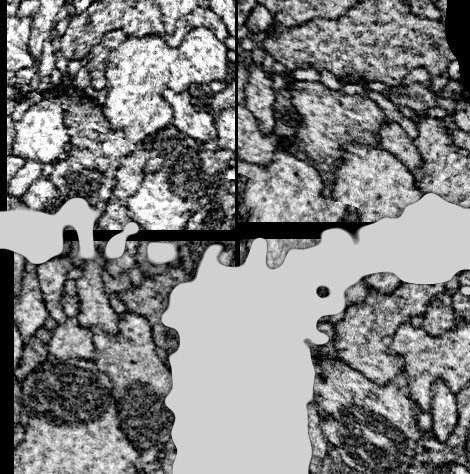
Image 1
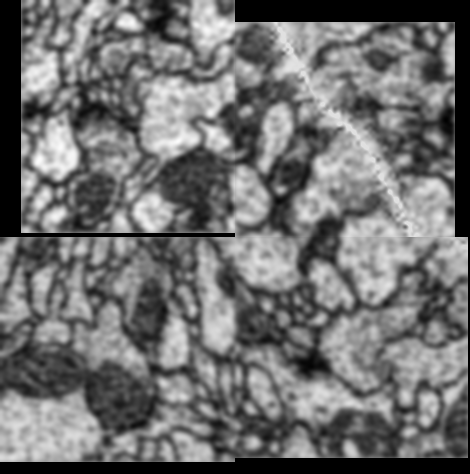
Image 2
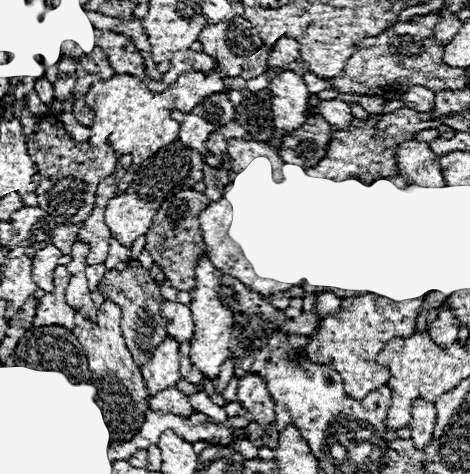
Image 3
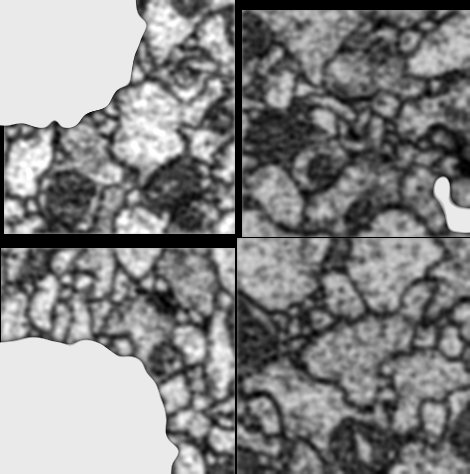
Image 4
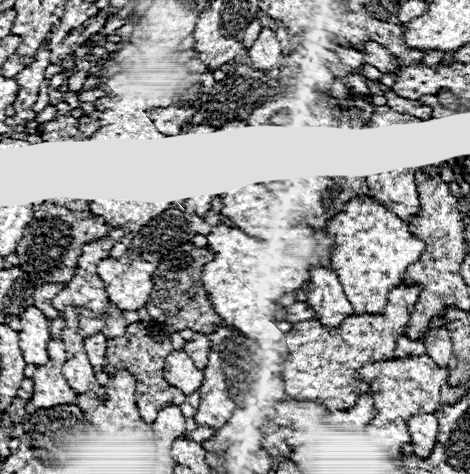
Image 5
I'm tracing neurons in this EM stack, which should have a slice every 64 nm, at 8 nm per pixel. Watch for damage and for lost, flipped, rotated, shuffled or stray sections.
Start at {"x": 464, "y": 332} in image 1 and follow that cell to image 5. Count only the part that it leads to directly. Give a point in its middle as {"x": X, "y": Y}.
{"x": 404, "y": 388}

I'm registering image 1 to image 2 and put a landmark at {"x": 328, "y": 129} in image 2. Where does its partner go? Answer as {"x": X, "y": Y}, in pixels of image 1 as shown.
{"x": 310, "y": 88}

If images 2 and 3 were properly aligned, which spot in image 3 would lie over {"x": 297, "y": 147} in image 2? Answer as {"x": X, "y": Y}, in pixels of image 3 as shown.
{"x": 308, "y": 124}

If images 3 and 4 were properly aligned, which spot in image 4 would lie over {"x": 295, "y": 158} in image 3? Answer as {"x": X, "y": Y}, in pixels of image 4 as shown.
{"x": 308, "y": 176}

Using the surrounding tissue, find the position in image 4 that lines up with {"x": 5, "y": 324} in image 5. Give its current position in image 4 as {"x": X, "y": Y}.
{"x": 16, "y": 293}

